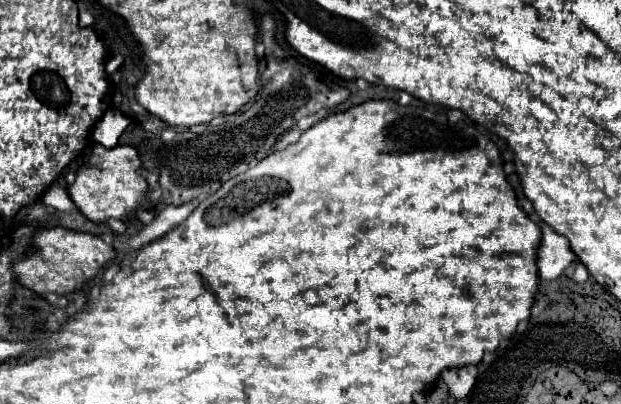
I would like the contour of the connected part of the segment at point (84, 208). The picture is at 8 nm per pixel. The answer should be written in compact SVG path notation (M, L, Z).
M91 144L89 150L83 152L79 158L79 168L75 174L75 182L67 184L67 192L77 206L77 210L93 222L105 222L107 218L125 218L127 214L135 212L139 206L149 208L147 196L147 182L137 174L139 156L137 150L131 146L115 146L105 148L101 144Z

